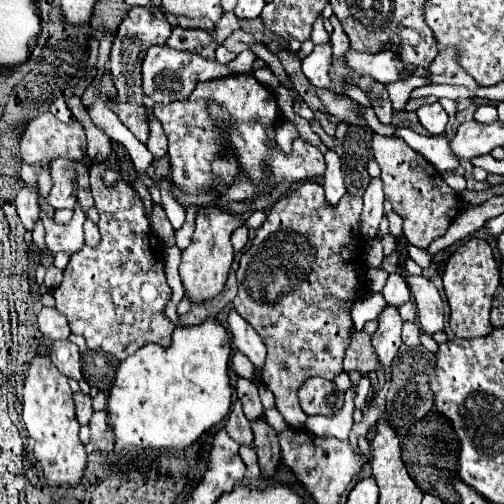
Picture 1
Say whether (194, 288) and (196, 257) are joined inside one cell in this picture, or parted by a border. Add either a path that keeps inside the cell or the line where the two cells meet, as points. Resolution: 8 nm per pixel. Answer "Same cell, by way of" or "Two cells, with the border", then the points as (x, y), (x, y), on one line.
Same cell, by way of (202, 271)

